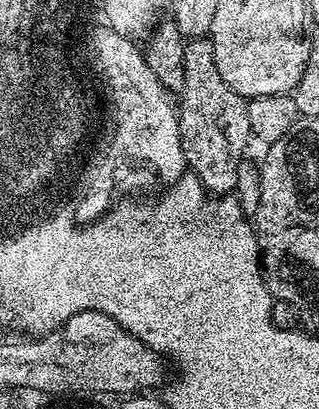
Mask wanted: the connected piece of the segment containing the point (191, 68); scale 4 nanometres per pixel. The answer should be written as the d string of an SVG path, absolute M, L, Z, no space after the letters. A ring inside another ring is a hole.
M188 39L184 46L184 86L178 93L177 111L179 113L179 133L181 146L185 154L190 175L196 176L212 194L234 193L237 182L237 166L229 164L229 98L235 93L221 78L221 70L217 70L217 62L213 58L213 46L210 39Z

